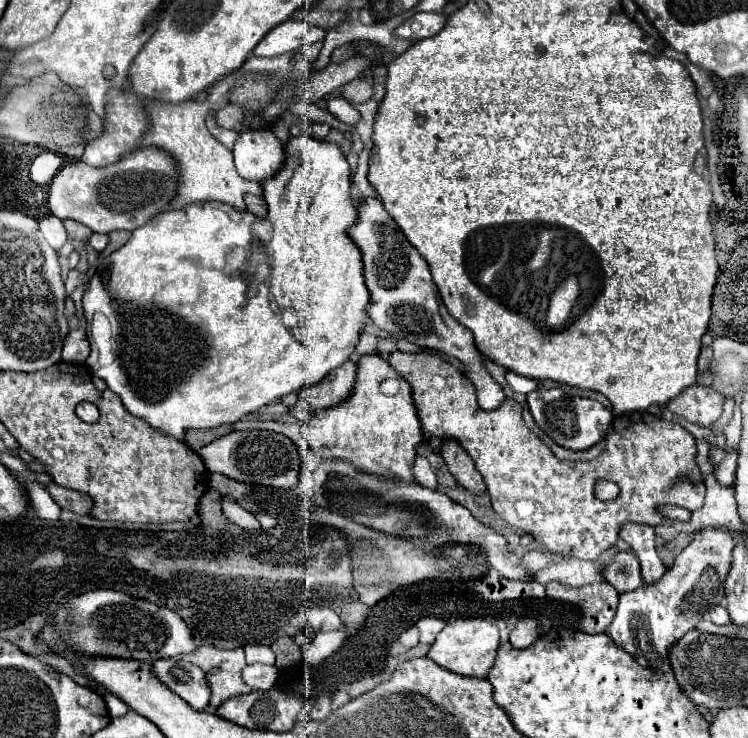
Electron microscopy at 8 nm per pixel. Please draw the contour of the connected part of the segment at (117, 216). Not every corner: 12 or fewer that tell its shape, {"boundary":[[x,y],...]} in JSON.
{"boundary":[[163,150],[63,166],[49,208],[99,234],[131,232],[173,200]]}

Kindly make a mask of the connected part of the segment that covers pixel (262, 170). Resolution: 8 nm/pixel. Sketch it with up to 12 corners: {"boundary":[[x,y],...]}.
{"boundary":[[245,130],[235,166],[263,182],[283,164],[283,144],[267,130]]}

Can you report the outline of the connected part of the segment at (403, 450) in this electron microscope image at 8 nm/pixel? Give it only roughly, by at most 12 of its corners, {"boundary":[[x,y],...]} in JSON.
{"boundary":[[379,354],[301,434],[325,458],[405,482],[425,440],[409,382]]}

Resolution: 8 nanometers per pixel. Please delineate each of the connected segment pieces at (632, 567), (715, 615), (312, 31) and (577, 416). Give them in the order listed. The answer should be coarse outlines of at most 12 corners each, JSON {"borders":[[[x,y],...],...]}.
{"borders":[[[633,552],[603,562],[601,576],[617,592],[641,586]],[[713,606],[709,610],[711,622],[725,626],[731,622],[723,606]],[[291,18],[253,50],[281,56],[325,38],[325,30]],[[537,388],[527,404],[559,446],[589,450],[613,420],[597,400]]]}

